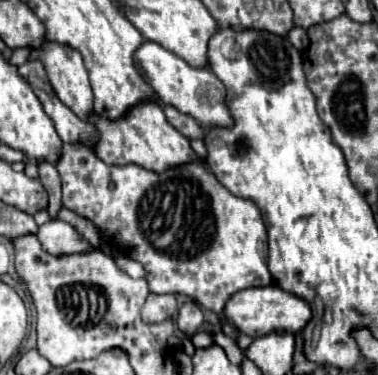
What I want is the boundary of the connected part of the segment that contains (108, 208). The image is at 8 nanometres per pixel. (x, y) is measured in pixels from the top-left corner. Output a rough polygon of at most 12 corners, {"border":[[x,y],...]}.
{"border":[[63,145],[63,207],[149,289],[215,313],[273,283],[267,229],[203,163]]}

